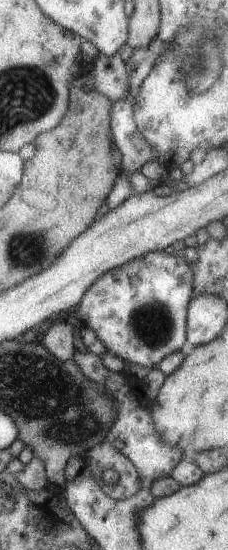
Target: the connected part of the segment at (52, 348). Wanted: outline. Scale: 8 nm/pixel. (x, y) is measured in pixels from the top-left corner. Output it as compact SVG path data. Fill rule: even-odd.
M68 321L54 322L52 326L45 327L42 344L62 362L72 361L78 350L74 347L74 332L78 330Z

